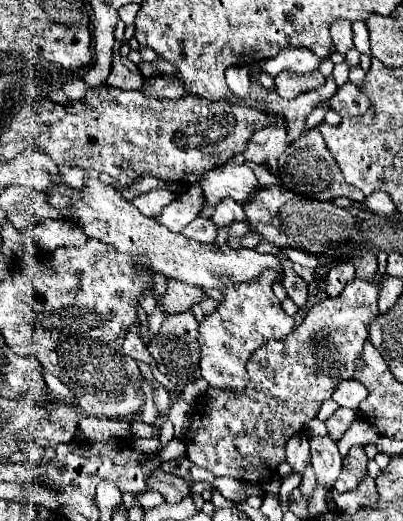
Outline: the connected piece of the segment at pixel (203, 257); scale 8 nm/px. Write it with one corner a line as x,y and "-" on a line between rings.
86,179
82,193
74,193
72,189
52,189
48,191
50,203
64,215
72,217
80,223
82,231
88,237
94,237
98,241
104,241
106,245
112,245
118,253
132,255
142,265
148,265
154,273
162,273
166,279
184,281
194,287
204,289
218,289
224,291
224,277
232,277
234,281
248,283
260,277
264,269
272,269
278,273
276,281
282,281
282,259
278,255
260,255
254,249
230,249
228,245
216,247
212,243
198,243
194,239
186,239
180,233
172,233
164,225
156,223
154,219
144,217
130,201
124,199
124,195
114,189
112,185
102,185
98,179

